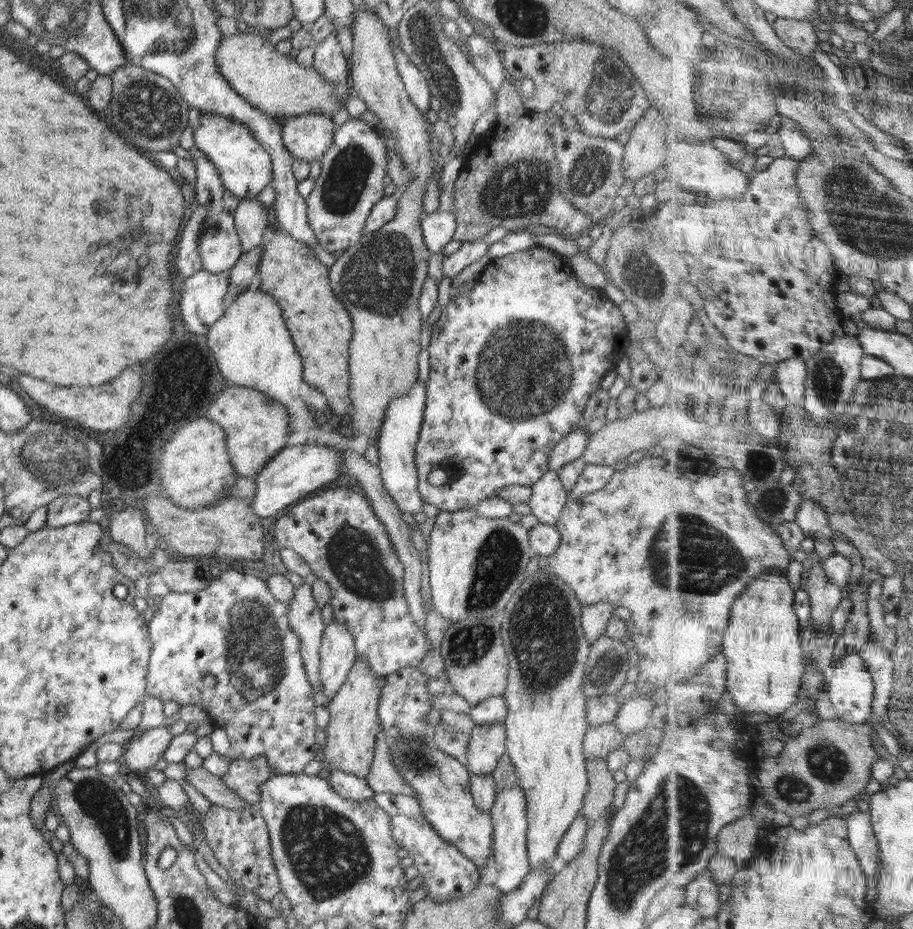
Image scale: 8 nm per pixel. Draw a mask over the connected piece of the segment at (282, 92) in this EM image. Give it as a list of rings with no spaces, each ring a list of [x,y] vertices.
[[[240,32],[232,37],[221,40],[220,47],[216,51],[218,72],[228,84],[246,102],[254,105],[258,110],[272,117],[293,117],[307,114],[329,115],[332,110],[343,106],[348,94],[340,96],[336,85],[326,77],[316,72],[314,68],[304,68],[298,61],[288,55],[280,55],[270,43],[268,37],[252,35],[247,32]]]

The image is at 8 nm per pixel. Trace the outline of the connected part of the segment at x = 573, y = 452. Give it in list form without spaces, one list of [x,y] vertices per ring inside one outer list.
[[[578,428],[561,438],[551,450],[549,470],[557,472],[565,464],[580,458],[586,450],[589,435],[588,432]]]

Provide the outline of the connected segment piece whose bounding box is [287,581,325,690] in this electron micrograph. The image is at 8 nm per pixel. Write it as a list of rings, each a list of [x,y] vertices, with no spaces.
[[[305,581],[296,588],[294,598],[287,606],[289,625],[300,639],[300,652],[308,682],[313,690],[322,690],[319,648],[325,624],[320,615],[321,609],[314,600],[311,583]]]

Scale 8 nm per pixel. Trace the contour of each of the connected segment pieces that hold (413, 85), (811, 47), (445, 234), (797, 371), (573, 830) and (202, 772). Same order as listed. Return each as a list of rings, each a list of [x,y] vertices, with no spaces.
[[[400,48],[391,50],[395,63],[410,100],[419,108],[422,114],[426,114],[430,107],[431,92],[424,75],[414,66],[406,54]]]
[[[777,17],[772,26],[788,48],[793,48],[798,53],[814,59],[814,50],[820,46],[817,32],[819,27],[814,22]]]
[[[441,212],[424,213],[421,218],[421,229],[424,244],[431,254],[442,254],[445,246],[454,240],[456,230],[455,213]]]
[[[793,358],[778,365],[776,376],[780,390],[784,392],[789,404],[802,406],[806,401],[809,366],[803,358]]]
[[[582,812],[578,813],[577,817],[570,823],[570,826],[559,840],[556,849],[558,858],[552,865],[552,870],[555,874],[561,872],[566,864],[576,860],[576,856],[581,851],[585,832],[589,825],[590,823],[582,816]]]
[[[203,767],[185,768],[185,773],[186,778],[184,780],[206,797],[212,805],[232,811],[242,811],[242,807],[250,806],[246,802],[242,802],[232,790],[228,790],[220,777],[213,776]]]

